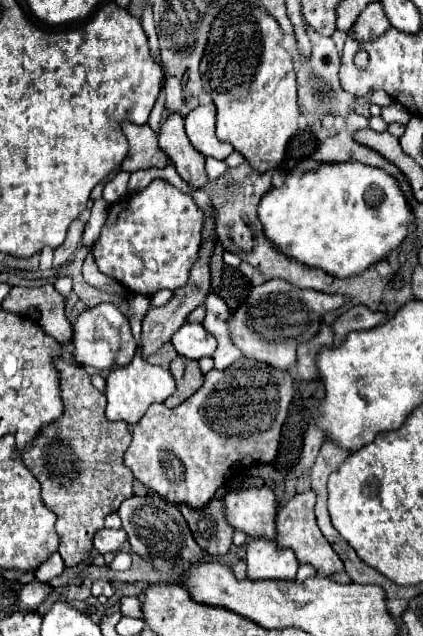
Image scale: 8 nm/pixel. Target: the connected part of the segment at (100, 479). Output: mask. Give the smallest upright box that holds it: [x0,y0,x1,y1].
[24,358,134,568]

